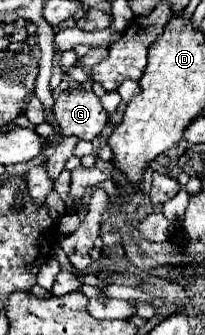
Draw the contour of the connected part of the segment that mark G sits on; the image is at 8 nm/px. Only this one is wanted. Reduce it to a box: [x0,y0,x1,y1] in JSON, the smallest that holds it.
[53,89,107,141]

